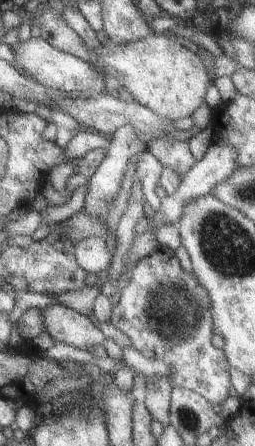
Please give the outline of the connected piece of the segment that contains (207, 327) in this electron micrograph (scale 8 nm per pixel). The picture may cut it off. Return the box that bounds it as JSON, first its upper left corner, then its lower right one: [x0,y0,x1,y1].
[109,245,229,404]

